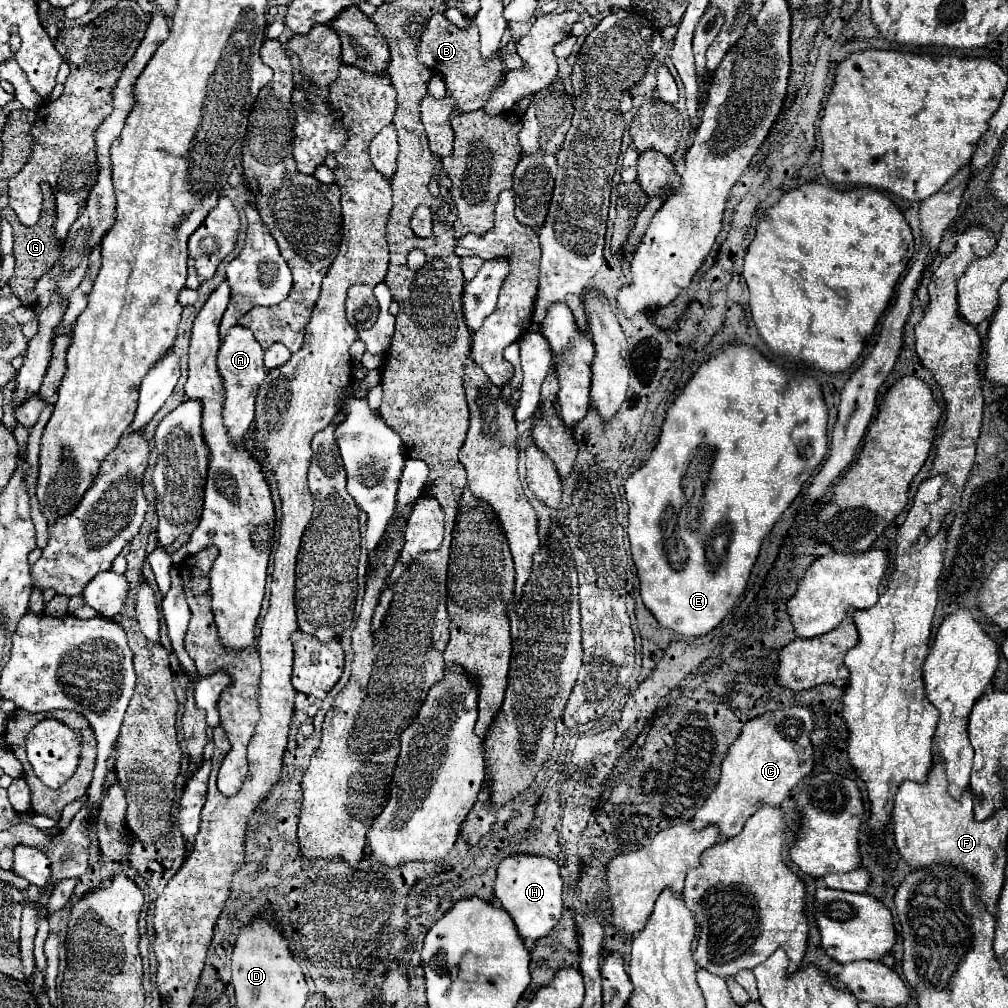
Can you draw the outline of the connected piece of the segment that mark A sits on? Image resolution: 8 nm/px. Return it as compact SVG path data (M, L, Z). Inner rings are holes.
M236 324L228 330L226 338L222 340L220 352L218 352L218 370L224 378L224 390L226 390L226 400L224 400L224 424L228 430L228 436L234 444L236 450L242 448L244 438L248 434L248 428L254 418L254 396L260 386L260 382L266 376L266 368L262 362L264 350L252 336L250 328L244 328L242 324Z

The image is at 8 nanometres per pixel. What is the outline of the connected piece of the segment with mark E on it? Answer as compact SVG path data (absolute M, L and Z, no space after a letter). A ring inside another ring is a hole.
M736 344L724 346L722 352L712 354L710 360L698 368L694 378L684 386L684 390L678 394L678 398L670 406L664 426L662 426L660 440L658 440L656 448L652 450L648 462L640 470L636 470L624 484L626 500L630 506L628 538L630 538L630 546L632 546L632 560L638 570L638 578L640 578L640 596L642 596L644 606L654 614L654 618L658 620L658 624L662 628L668 628L684 638L706 636L732 610L734 602L746 588L748 576L758 560L764 538L772 532L774 524L780 520L784 510L800 494L802 484L810 478L810 474L818 468L818 464L826 456L826 450L828 450L826 422L828 422L828 410L822 400L820 384L814 378L792 376L792 374L784 372L782 368L774 366L764 356L760 356L754 348L736 346Z

